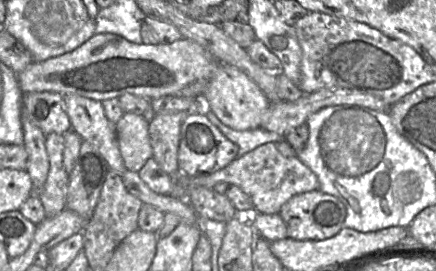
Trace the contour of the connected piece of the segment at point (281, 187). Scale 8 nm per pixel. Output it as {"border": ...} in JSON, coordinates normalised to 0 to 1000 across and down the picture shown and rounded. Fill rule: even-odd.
{"border":[[[619,524],[592,539],[530,605],[495,635],[454,649],[401,649],[390,723],[427,734],[431,742],[433,701],[450,690],[489,694],[495,679],[514,672],[546,686],[578,738],[583,786],[626,790],[640,786],[644,764],[672,723],[727,701],[734,690],[732,664],[720,635],[697,609],[681,576],[656,579],[635,550],[633,528]]]}

